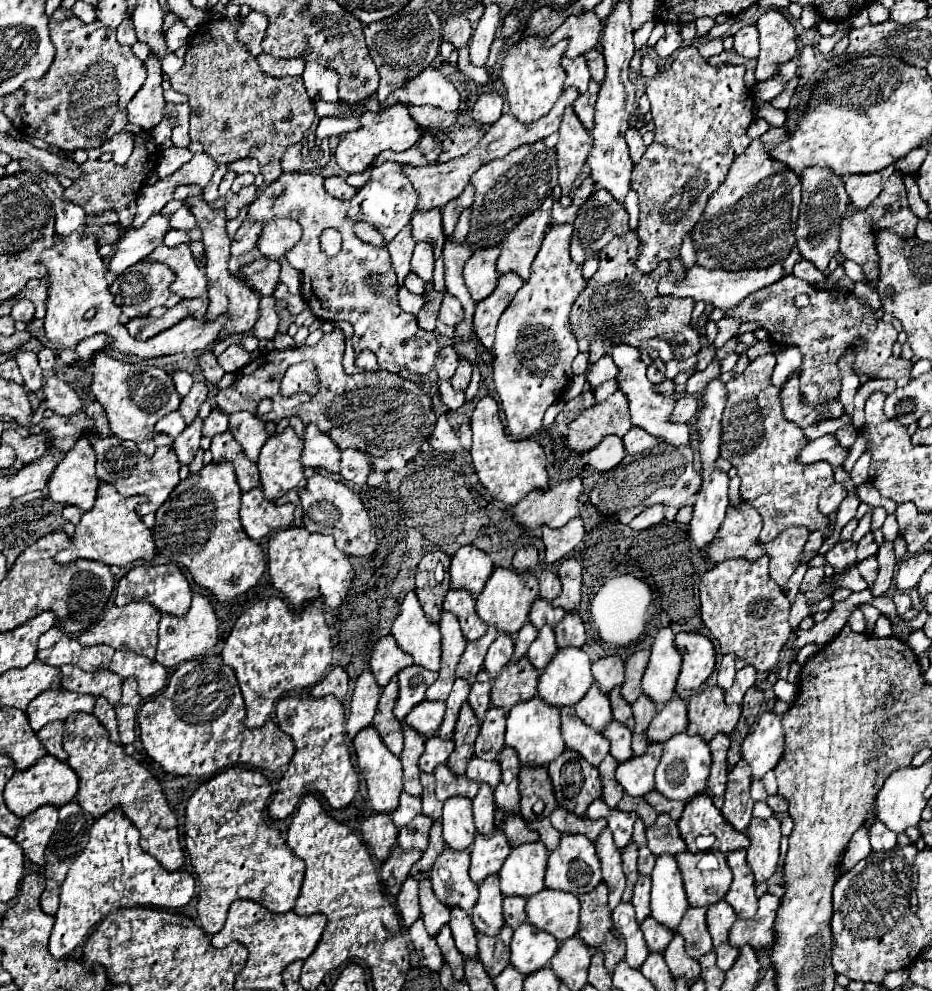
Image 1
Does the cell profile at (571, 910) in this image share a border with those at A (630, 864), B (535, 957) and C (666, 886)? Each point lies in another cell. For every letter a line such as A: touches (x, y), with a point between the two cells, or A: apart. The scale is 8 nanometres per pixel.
A: apart
B: touches (544, 930)
C: apart

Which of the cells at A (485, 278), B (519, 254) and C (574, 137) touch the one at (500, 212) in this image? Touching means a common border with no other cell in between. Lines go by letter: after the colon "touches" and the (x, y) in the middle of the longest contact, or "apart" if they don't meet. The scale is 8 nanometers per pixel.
A: touches (484, 246)
B: touches (522, 218)
C: touches (557, 164)

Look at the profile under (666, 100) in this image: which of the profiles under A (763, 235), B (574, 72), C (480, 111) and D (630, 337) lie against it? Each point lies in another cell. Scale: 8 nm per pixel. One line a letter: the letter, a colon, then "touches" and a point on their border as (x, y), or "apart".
A: touches (718, 186)
B: apart
C: apart
D: touches (638, 256)

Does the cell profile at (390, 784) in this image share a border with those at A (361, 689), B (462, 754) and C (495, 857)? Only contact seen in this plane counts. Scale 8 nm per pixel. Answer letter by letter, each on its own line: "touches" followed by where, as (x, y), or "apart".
A: touches (361, 729)
B: apart
C: apart

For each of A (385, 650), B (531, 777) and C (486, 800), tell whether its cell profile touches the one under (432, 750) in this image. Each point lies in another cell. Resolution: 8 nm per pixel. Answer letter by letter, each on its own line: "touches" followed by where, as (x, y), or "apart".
A: apart
B: apart
C: apart

